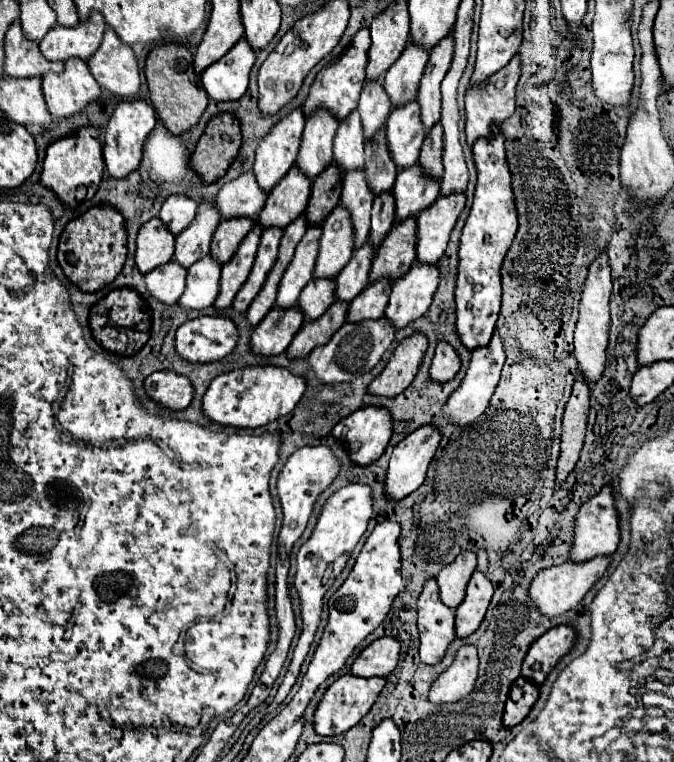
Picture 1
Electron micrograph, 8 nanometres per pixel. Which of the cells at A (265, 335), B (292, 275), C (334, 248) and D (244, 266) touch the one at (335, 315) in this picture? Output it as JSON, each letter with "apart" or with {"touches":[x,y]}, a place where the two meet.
{"A":{"touches":[294,336]},"B":"apart","C":"apart","D":"apart"}

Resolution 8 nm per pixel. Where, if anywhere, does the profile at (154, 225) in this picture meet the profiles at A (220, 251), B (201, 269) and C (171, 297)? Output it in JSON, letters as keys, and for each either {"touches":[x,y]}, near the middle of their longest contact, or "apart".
{"A":"apart","B":"apart","C":{"touches":[157,266]}}

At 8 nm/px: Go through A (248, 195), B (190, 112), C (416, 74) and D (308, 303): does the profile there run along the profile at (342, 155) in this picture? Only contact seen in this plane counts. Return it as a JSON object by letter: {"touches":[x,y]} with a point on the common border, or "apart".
{"A":"apart","B":"apart","C":"apart","D":"apart"}

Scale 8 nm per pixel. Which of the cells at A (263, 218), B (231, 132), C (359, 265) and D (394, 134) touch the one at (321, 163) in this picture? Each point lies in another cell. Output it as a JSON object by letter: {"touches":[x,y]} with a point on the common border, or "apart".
{"A":{"touches":[303,173]},"B":"apart","C":"apart","D":"apart"}

